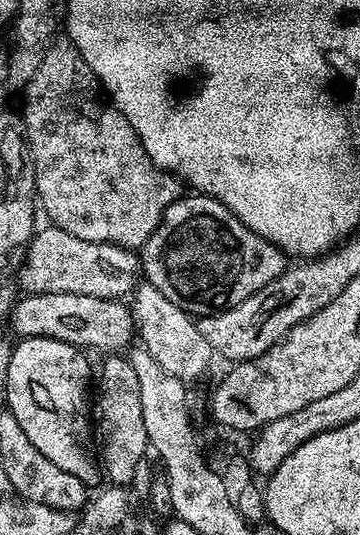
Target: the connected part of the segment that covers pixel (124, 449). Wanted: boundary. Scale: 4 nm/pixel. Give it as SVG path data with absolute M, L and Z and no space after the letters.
M111 354L108 355L106 358L108 358L101 366L101 380L99 382L99 402L97 404L96 401L96 409L97 406L99 408L99 428L101 430L101 440L103 442L101 448L102 450L99 450L99 462L102 467L102 471L104 472L104 475L106 476L106 479L112 484L112 485L122 485L122 486L129 486L130 483L134 480L137 470L143 460L143 456L146 452L148 453L149 450L149 438L146 436L146 428L144 427L143 423L143 407L142 404L140 404L140 385L139 385L139 379L136 377L136 371L135 368L132 367L131 362L129 361L128 357L125 357L121 354Z

